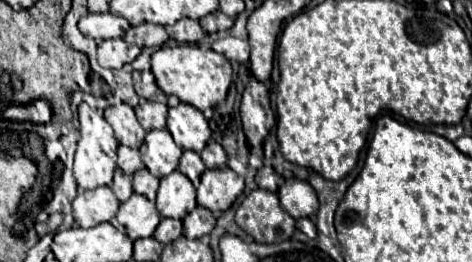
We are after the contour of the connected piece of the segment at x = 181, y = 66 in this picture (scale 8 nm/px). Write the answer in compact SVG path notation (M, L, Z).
M192 43L157 49L151 55L151 71L163 93L177 95L183 103L189 103L199 111L215 107L219 101L227 97L233 73L231 63L223 55L215 53L213 49L201 49L199 45Z

